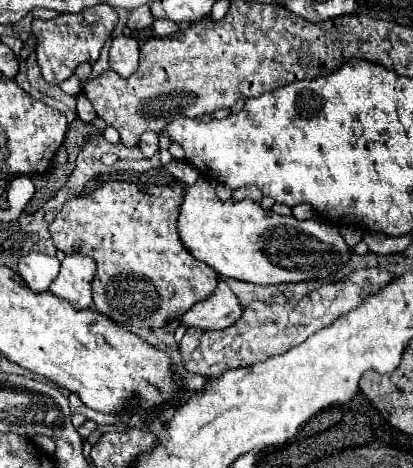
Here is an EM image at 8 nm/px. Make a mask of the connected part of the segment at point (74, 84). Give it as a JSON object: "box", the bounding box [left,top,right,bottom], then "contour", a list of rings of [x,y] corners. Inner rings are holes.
{"box":[61,74,81,96],"contour":[[[73,74],[71,78],[67,78],[65,82],[61,82],[61,90],[69,96],[77,96],[81,92],[81,80]]]}

